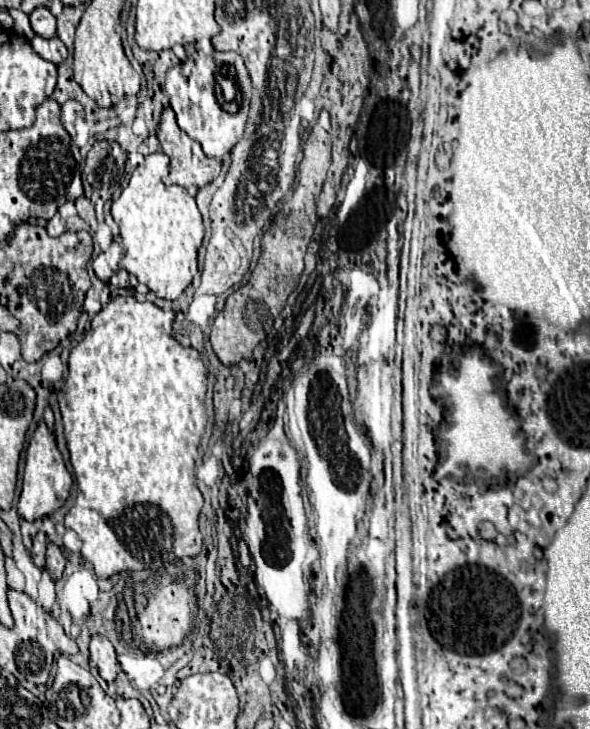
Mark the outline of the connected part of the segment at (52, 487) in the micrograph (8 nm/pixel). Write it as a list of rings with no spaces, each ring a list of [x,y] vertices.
[[[42,421],[38,425],[36,433],[32,435],[28,451],[26,451],[26,467],[24,467],[22,493],[20,493],[20,501],[18,501],[18,515],[26,521],[36,521],[36,519],[42,519],[42,517],[54,513],[68,499],[70,487],[72,487],[72,477],[62,461],[56,441],[52,439],[46,423]]]

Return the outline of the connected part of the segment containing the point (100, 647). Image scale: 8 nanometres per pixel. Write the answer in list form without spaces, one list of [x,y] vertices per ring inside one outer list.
[[[102,635],[92,637],[92,641],[90,641],[90,659],[92,659],[92,663],[96,663],[100,677],[108,685],[112,685],[116,675],[120,673],[120,663],[116,659],[116,651],[114,651],[108,637],[102,637]]]

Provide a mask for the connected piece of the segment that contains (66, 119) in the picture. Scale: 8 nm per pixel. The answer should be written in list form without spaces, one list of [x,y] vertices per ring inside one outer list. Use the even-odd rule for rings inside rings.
[[[66,101],[62,105],[62,123],[64,123],[64,129],[74,135],[74,121],[78,117],[84,117],[84,109],[78,101]]]

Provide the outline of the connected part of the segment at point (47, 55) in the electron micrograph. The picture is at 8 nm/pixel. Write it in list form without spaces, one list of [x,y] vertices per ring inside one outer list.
[[[36,35],[36,37],[30,41],[30,45],[32,45],[32,49],[34,49],[40,57],[52,61],[54,65],[60,65],[60,63],[66,59],[66,55],[68,55],[66,45],[60,41],[58,35],[54,35],[54,37],[50,37],[50,39],[44,39],[44,37]]]

